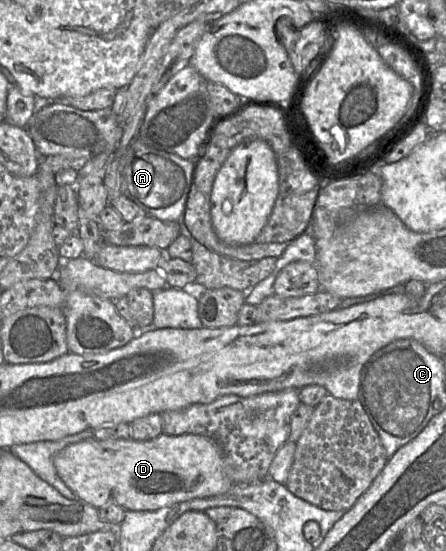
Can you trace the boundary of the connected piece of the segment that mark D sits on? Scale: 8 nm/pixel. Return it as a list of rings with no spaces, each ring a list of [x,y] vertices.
[[[162,433],[147,441],[91,438],[68,445],[55,455],[53,463],[58,476],[78,500],[96,508],[116,504],[128,511],[154,511],[179,502],[222,495],[235,486],[225,472],[218,446],[204,435]]]

